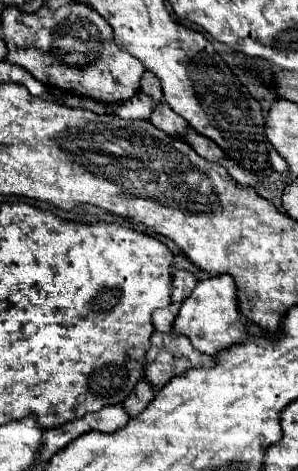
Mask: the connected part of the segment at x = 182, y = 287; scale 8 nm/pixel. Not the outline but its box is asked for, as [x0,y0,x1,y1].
[172,271,198,301]

